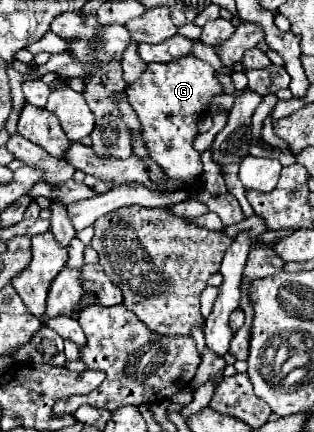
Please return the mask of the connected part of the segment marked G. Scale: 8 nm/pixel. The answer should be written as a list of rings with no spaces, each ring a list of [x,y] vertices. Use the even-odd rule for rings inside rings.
[[[196,56],[166,64],[148,64],[146,72],[128,88],[128,98],[140,118],[150,158],[160,164],[170,178],[186,182],[200,178],[203,164],[200,154],[192,148],[192,140],[196,136],[196,122],[208,112],[212,98],[218,94],[222,94],[222,84],[218,84],[216,72]]]

